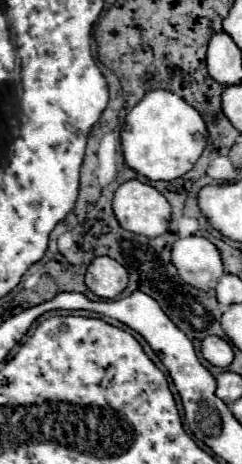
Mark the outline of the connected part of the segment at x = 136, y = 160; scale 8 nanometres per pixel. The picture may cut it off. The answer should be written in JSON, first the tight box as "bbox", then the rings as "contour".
{"bbox":[120,90,208,182],"contour":[[[152,90],[126,114],[120,138],[124,164],[156,182],[184,176],[200,158],[208,142],[208,130],[202,116],[180,96],[168,90]]]}

